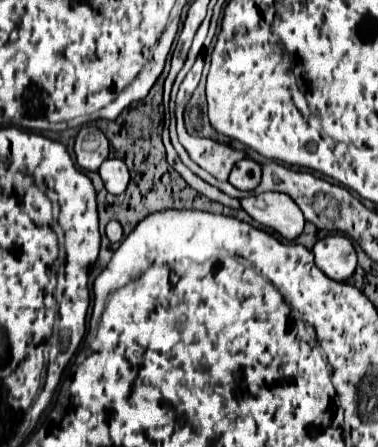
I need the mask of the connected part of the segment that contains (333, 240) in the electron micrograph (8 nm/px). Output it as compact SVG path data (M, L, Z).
M330 234L318 240L312 248L316 266L330 278L344 282L356 270L356 250L350 238L342 234Z

